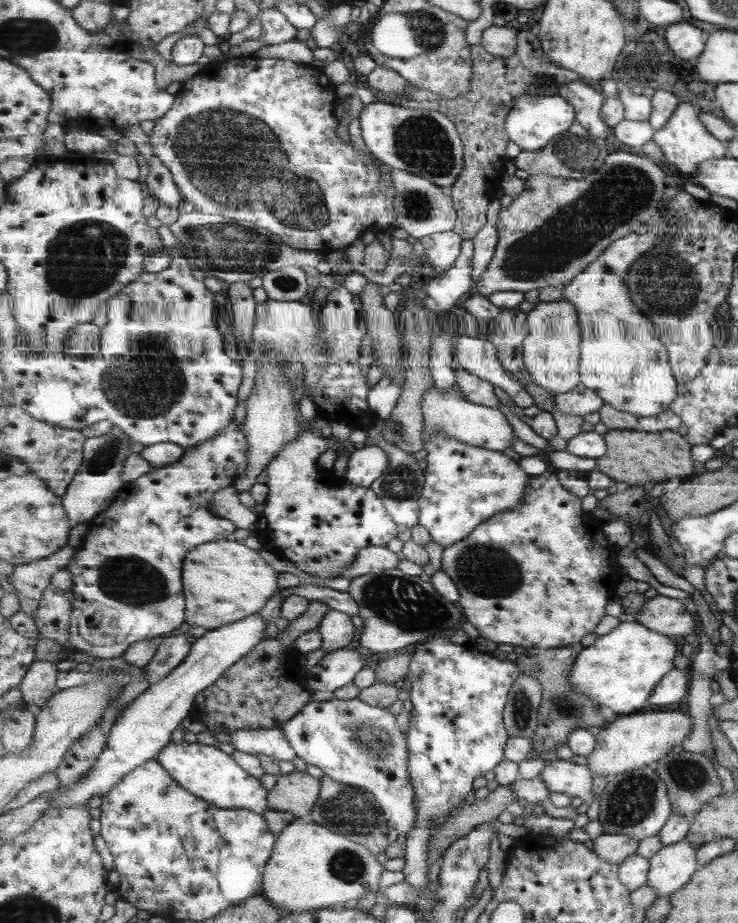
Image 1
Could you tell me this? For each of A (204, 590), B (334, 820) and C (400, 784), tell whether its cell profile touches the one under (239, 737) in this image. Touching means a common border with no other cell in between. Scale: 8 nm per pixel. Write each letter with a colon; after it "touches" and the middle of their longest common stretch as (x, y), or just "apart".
A: apart
B: apart
C: touches (288, 741)

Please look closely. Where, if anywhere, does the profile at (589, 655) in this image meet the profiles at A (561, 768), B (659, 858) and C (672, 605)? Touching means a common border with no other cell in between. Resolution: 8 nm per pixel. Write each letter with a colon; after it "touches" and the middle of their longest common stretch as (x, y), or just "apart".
A: apart
B: apart
C: touches (648, 627)

